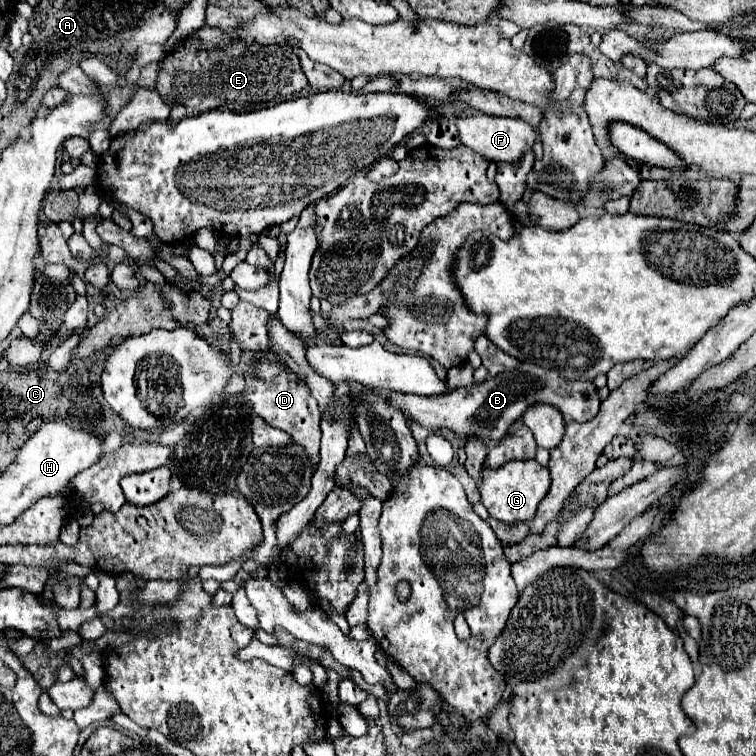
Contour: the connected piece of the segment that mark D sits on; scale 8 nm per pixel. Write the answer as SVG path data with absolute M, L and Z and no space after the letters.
M259 367L259 375L246 379L245 397L251 401L255 415L263 417L269 425L287 431L297 445L303 447L303 451L309 457L309 467L317 471L319 467L319 439L321 439L321 413L315 403L315 397L311 391L307 391L307 385L303 379L299 379L295 373L279 371L279 367Z

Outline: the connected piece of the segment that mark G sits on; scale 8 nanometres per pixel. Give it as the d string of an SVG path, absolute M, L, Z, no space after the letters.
M509 461L499 469L483 469L483 481L479 487L481 501L487 507L489 515L497 521L515 525L523 521L531 521L537 513L539 503L547 495L551 485L551 475L547 467L541 467L533 461Z

